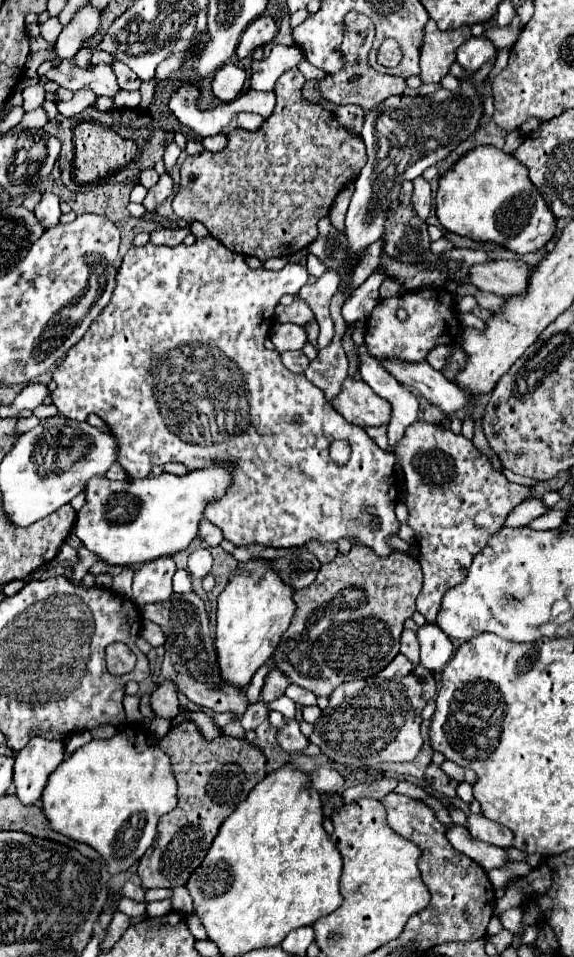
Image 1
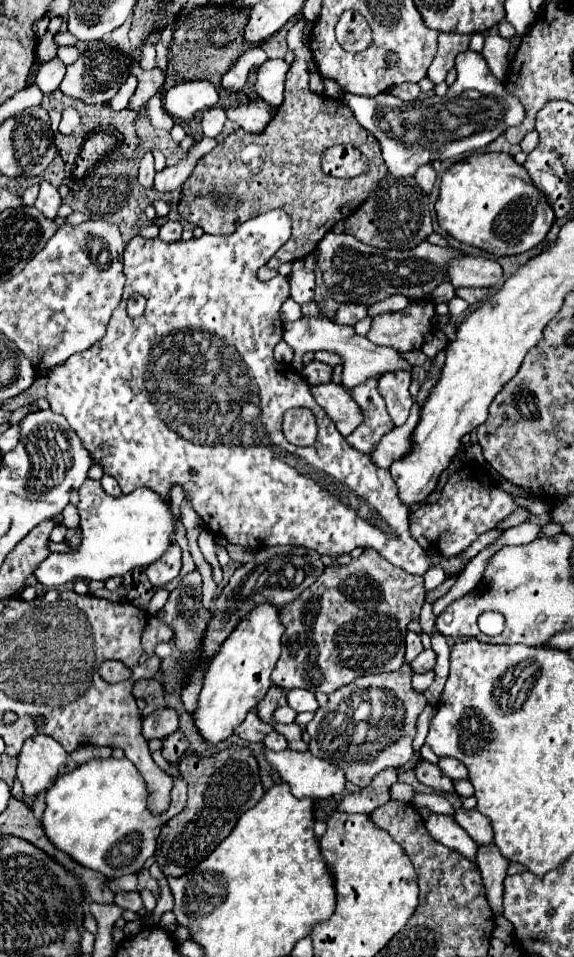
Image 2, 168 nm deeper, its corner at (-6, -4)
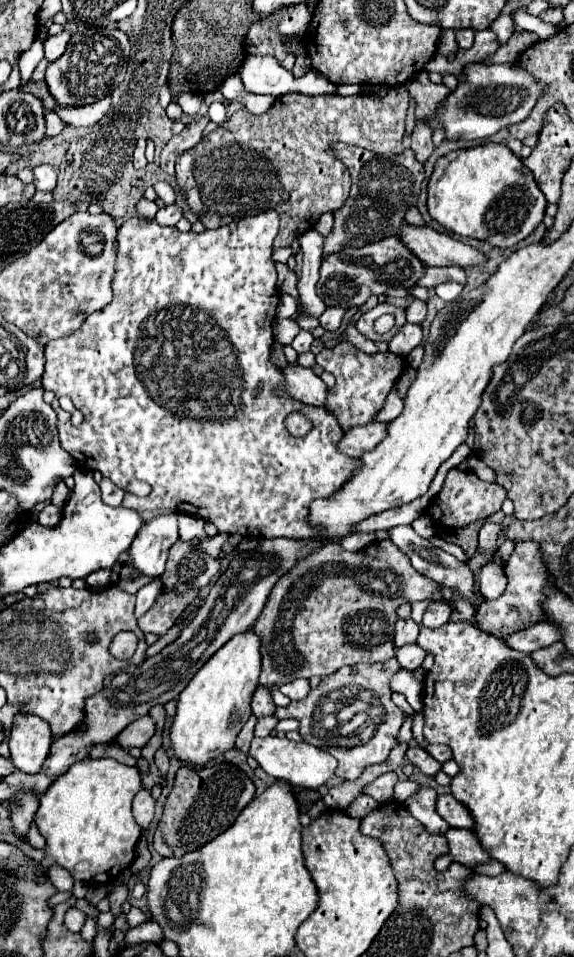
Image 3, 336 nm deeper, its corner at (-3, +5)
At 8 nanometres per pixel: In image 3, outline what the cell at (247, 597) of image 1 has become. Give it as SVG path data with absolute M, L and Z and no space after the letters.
M252 628L234 636L210 658L210 662L206 662L206 666L202 666L202 670L198 670L178 696L170 738L174 756L188 762L192 768L202 768L208 760L234 746L236 734L242 730L252 712L250 702L258 688L258 676L262 670L260 646L260 636Z

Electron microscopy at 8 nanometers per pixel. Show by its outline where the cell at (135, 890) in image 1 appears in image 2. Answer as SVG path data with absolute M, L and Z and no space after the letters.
M137 891L133 893L117 893L115 895L115 905L119 905L121 909L129 909L129 911L139 911L143 907L141 897Z

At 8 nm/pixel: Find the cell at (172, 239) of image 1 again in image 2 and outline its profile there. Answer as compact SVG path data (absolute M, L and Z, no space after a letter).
M167 221L163 227L161 227L161 231L159 231L159 239L161 241L167 241L167 243L171 243L171 241L175 241L175 239L181 239L181 223L179 221Z

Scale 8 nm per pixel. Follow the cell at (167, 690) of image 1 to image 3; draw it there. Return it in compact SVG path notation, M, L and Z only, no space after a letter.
M146 714L142 718L134 720L130 726L126 726L126 730L122 730L122 734L118 734L116 742L122 748L132 748L132 746L142 748L152 738L154 732L156 732L156 722L152 720L150 714Z

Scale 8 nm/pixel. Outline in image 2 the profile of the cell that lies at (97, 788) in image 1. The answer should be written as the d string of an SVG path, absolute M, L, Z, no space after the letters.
M91 759L89 763L83 763L75 767L73 771L59 775L57 781L47 789L45 793L45 813L43 813L43 829L49 837L49 841L67 853L73 861L79 865L93 869L107 879L117 879L129 873L139 873L145 859L149 859L155 853L159 829L165 821L169 821L173 815L177 815L187 801L187 785L185 781L173 779L173 791L171 791L171 805L163 815L151 815L147 809L147 785L137 771L137 767L129 759Z

